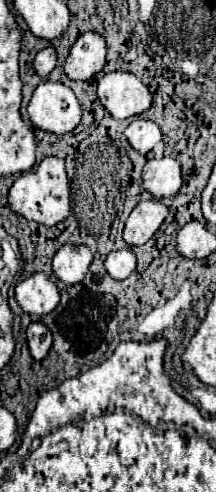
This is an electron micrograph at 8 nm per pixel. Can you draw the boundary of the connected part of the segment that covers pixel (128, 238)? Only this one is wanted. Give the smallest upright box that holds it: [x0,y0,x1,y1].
[124,200,168,246]

